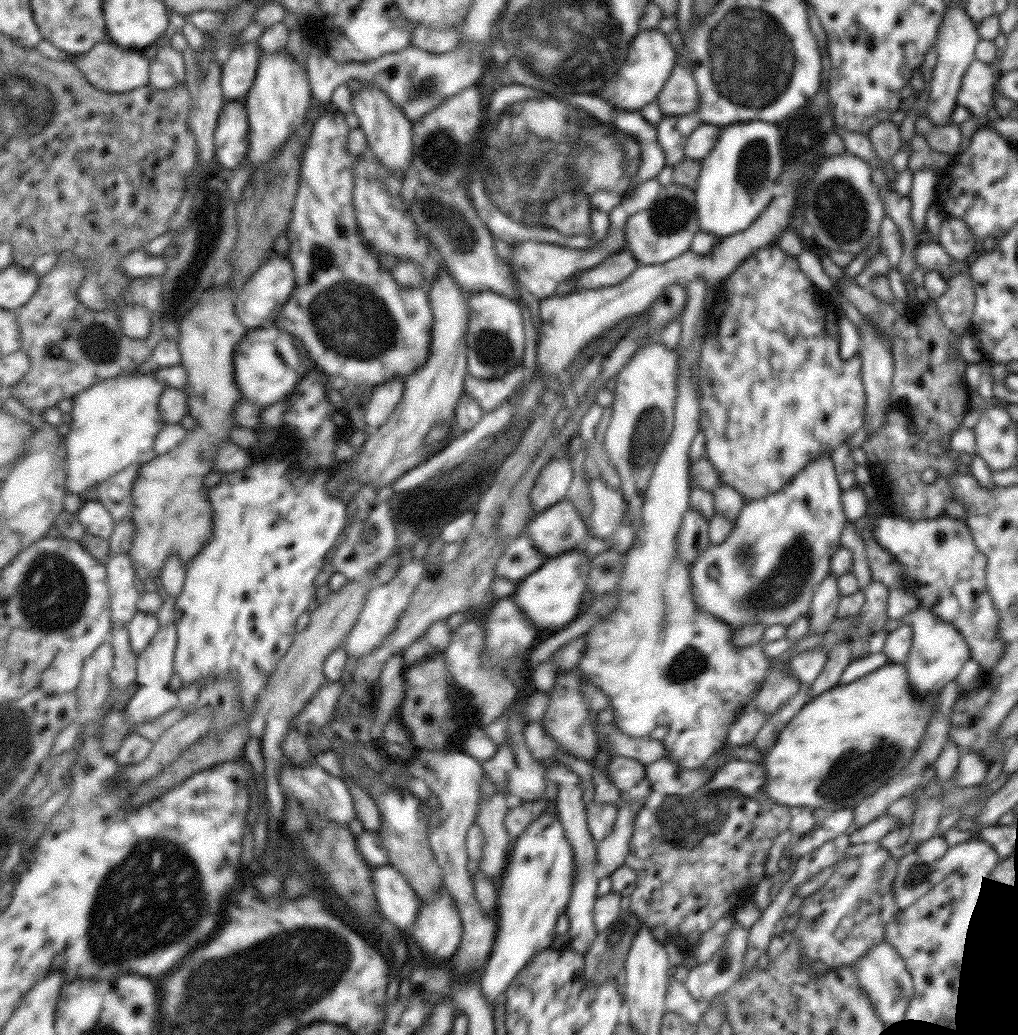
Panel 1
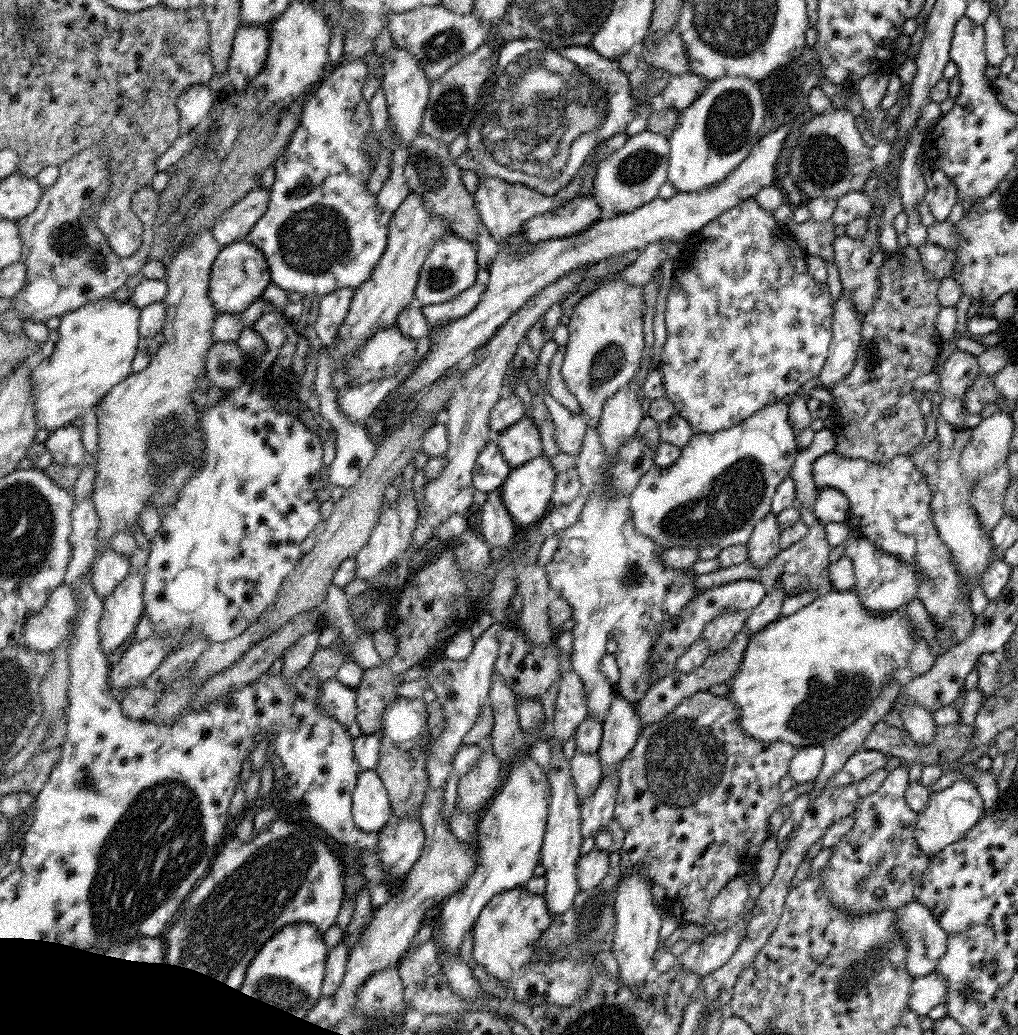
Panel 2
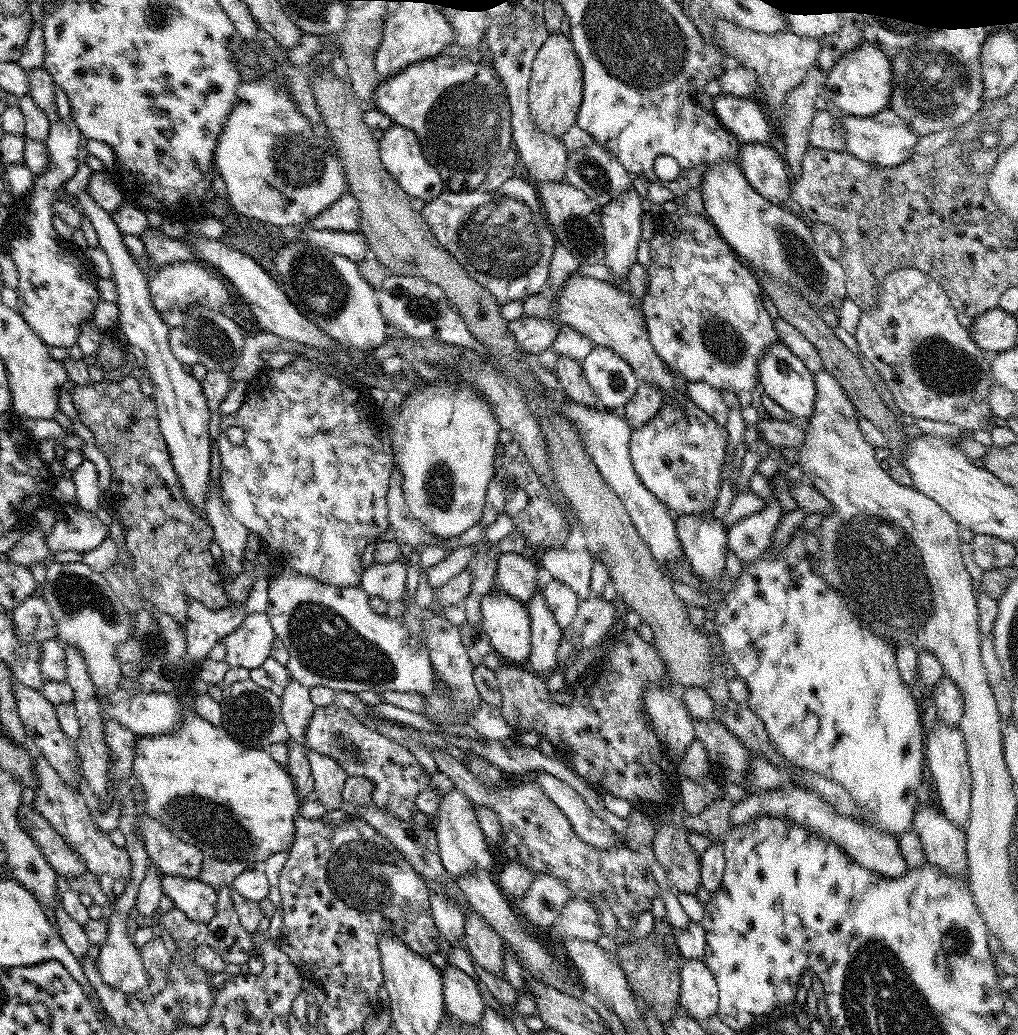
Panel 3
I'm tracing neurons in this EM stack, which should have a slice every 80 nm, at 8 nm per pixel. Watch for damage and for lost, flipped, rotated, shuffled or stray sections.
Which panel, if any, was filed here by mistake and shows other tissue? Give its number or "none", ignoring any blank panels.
none

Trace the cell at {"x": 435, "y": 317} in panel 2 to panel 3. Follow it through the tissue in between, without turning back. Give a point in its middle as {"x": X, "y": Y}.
{"x": 571, "y": 377}

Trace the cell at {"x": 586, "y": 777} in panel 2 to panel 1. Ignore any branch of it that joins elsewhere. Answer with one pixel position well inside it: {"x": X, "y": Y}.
{"x": 601, "y": 817}

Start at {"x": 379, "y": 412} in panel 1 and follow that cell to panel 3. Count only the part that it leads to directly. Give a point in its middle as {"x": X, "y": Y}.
{"x": 710, "y": 400}

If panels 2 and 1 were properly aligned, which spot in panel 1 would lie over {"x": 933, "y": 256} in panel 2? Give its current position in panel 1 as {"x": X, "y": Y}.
{"x": 955, "y": 309}

